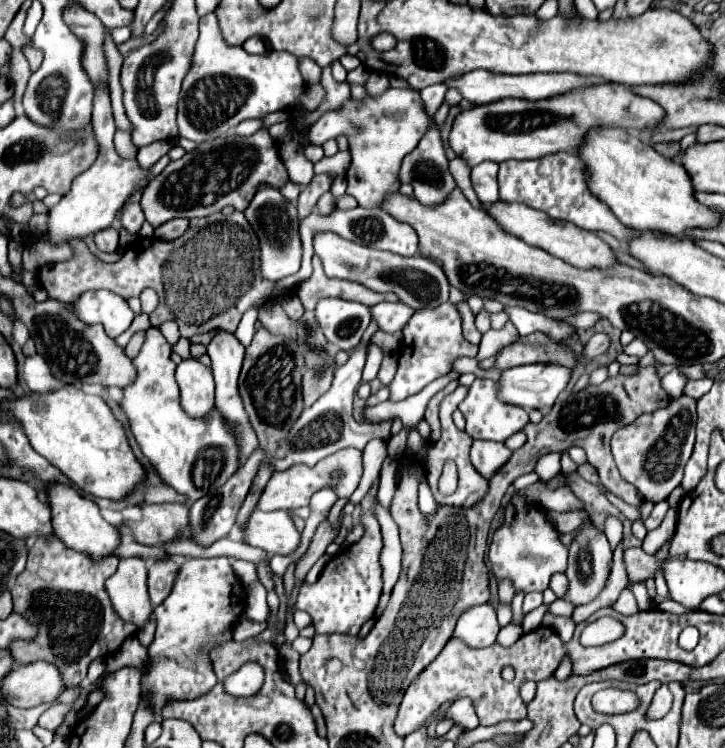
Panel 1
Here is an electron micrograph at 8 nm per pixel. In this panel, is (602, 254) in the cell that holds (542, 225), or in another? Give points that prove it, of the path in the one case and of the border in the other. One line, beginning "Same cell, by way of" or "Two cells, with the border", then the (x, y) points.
Same cell, by way of (600, 254)

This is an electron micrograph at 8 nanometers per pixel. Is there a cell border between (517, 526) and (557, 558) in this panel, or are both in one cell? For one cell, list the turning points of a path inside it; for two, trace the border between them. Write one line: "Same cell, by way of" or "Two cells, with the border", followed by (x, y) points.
Same cell, by way of (535, 547)

